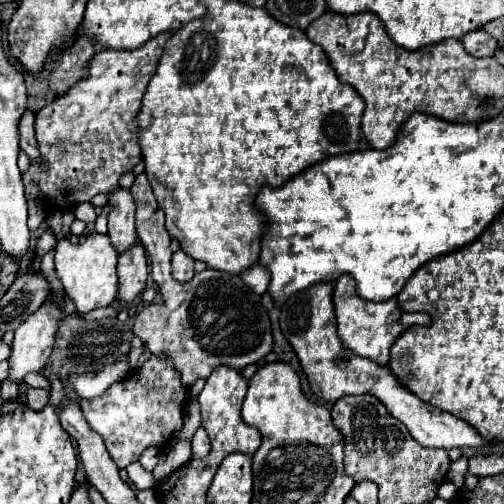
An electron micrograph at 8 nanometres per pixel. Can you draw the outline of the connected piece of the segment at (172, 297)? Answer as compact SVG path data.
M146 174L136 176L130 192L136 202L138 238L150 254L152 276L164 296L164 306L168 308L160 310L156 320L136 320L134 334L154 356L162 356L174 364L174 368L182 374L182 386L186 388L190 388L198 378L208 378L218 366L242 370L244 366L262 360L272 350L272 330L262 302L258 308L258 294L252 292L248 284L242 288L242 280L238 276L212 268L204 270L204 288L190 288L190 284L176 282L170 274L170 236L164 228L164 212L156 204Z

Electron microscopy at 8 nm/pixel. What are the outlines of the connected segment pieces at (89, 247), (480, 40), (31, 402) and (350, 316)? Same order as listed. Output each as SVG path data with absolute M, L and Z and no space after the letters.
M88 234L82 240L82 244L72 244L70 238L62 238L62 240L58 240L58 246L54 252L56 252L56 258L54 258L56 274L62 282L68 298L74 302L78 314L84 314L84 312L90 312L94 308L102 308L102 306L108 306L114 302L116 284L118 284L118 278L116 278L118 254L112 248L108 236Z
M474 30L462 38L462 44L466 52L472 56L492 56L492 52L498 48L498 42L488 36L484 30Z
M30 388L26 396L28 396L28 406L32 410L42 410L48 404L48 396L50 394L46 390L34 390L34 388Z
M344 274L336 280L332 300L334 300L334 310L336 310L338 336L344 344L344 348L358 354L358 356L370 358L380 366L388 362L390 346L394 344L394 340L404 330L408 330L410 326L416 326L416 324L430 324L432 322L432 318L424 312L404 312L404 310L400 310L394 298L390 298L386 302L370 302L370 300L360 298L354 290L354 280L348 274Z

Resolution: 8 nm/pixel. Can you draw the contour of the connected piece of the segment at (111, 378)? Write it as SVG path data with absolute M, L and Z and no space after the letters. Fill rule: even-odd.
M122 360L96 374L70 374L68 382L82 400L92 400L100 396L108 386L122 380L126 374L128 374L128 360Z

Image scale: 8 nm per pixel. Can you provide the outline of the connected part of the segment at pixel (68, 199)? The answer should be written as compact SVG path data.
M166 32L138 50L102 50L94 54L86 68L88 76L36 112L34 126L40 160L30 162L30 168L22 174L28 202L48 202L52 210L72 210L100 192L118 188L120 176L130 172L142 158L134 116L168 38L170 34Z

